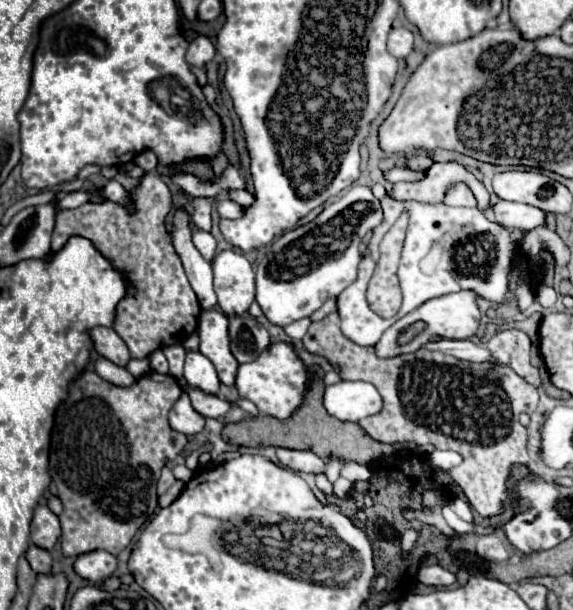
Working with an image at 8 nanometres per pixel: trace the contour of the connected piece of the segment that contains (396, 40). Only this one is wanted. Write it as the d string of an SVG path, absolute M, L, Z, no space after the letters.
M394 27L388 35L388 51L394 55L394 57L406 57L410 51L412 51L412 45L414 45L414 35L404 29L404 27Z

